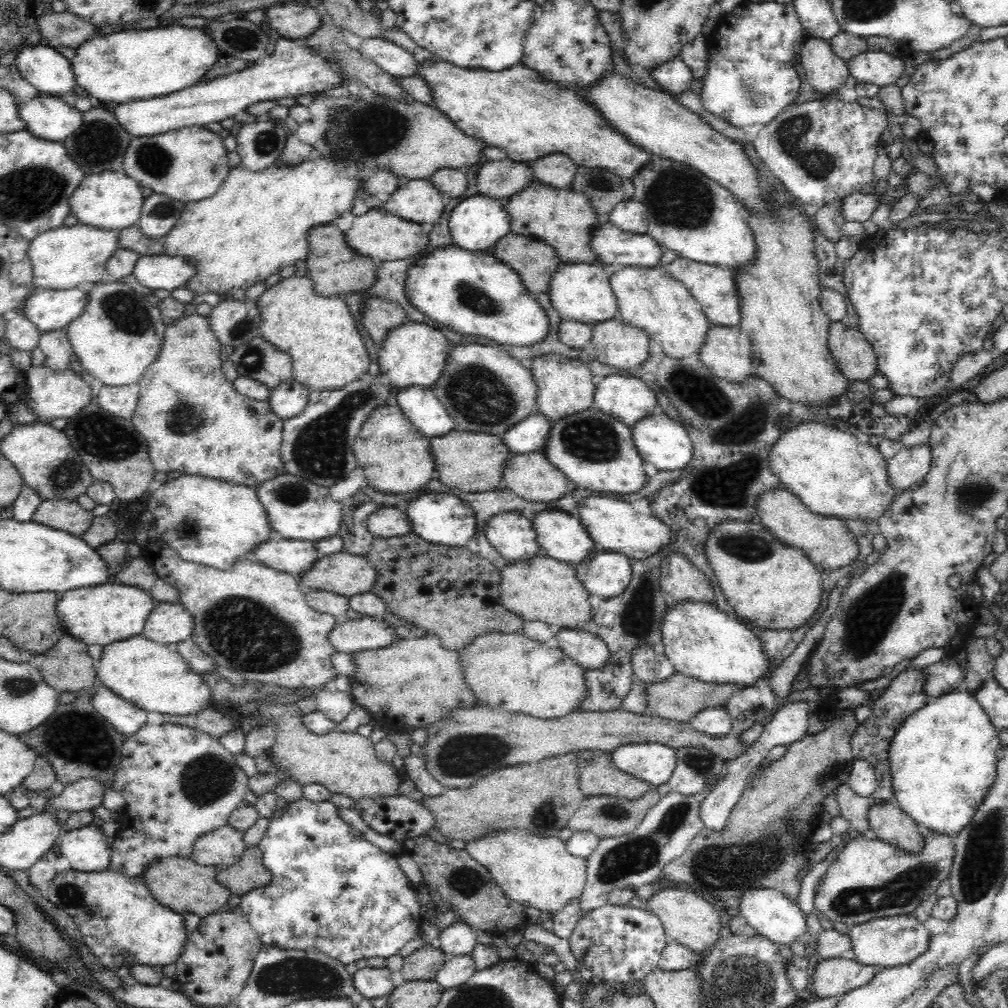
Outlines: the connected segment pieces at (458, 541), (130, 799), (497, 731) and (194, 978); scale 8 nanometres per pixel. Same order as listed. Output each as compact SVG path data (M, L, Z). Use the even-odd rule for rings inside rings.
M428 492L420 494L414 500L400 505L408 517L410 532L435 545L466 546L466 542L476 534L474 511L451 492Z
M146 724L144 728L140 728L140 732L132 734L126 738L124 746L122 746L122 764L116 772L116 778L110 785L110 788L118 792L125 801L124 812L128 815L128 828L122 830L122 832L115 834L114 843L112 846L111 853L111 864L110 867L116 868L127 877L135 878L137 875L142 874L152 863L159 862L160 859L167 859L168 857L190 857L192 853L193 845L200 837L213 829L221 828L227 825L227 821L231 816L231 813L240 806L246 797L248 789L247 781L249 778L246 773L238 767L236 763L236 755L228 752L219 742L218 738L212 738L210 735L202 732L201 730L190 728L189 726L182 726L180 724Z
M476 704L466 709L452 709L450 714L425 727L425 731L426 742L420 744L424 767L447 789L469 788L490 773L516 764L539 762L575 751L610 752L624 744L660 743L673 749L696 746L707 748L728 762L740 756L747 747L733 732L723 737L709 737L692 728L689 722L620 709L604 712L576 710L558 718L542 719Z
M235 907L233 911L220 908L211 916L202 917L198 927L187 934L182 954L175 960L174 982L195 1004L226 1006L236 1003L263 946L240 908Z

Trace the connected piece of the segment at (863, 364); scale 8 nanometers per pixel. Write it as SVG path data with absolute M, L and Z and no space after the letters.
M843 320L830 323L827 351L835 360L836 368L849 382L865 382L877 373L877 360L872 346L857 329L848 329Z

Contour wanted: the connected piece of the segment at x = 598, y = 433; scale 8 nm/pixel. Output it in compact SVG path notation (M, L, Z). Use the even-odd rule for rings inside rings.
M594 403L586 410L564 415L550 421L550 424L547 447L542 454L578 487L589 488L600 494L630 494L644 486L646 476L642 470L642 460L632 441L631 427L627 424L604 414Z

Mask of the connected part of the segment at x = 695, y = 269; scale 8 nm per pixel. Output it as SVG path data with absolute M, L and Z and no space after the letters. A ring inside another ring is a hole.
M682 257L664 266L664 269L672 275L674 280L680 281L695 297L700 304L708 323L712 326L732 327L739 324L741 313L739 308L739 296L736 292L734 270L726 267L714 267L709 264L702 264Z

